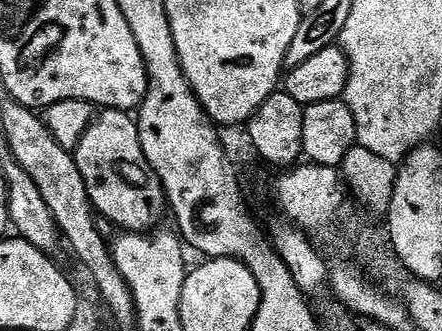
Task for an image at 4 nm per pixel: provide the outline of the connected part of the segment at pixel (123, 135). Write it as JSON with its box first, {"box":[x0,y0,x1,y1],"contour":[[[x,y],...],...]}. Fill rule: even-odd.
{"box":[75,109,167,233],"contour":[[[101,109],[77,144],[75,156],[89,202],[118,230],[147,233],[162,224],[161,216],[167,213],[167,194],[159,175],[147,163],[147,155],[143,155],[137,122],[126,110]]]}

